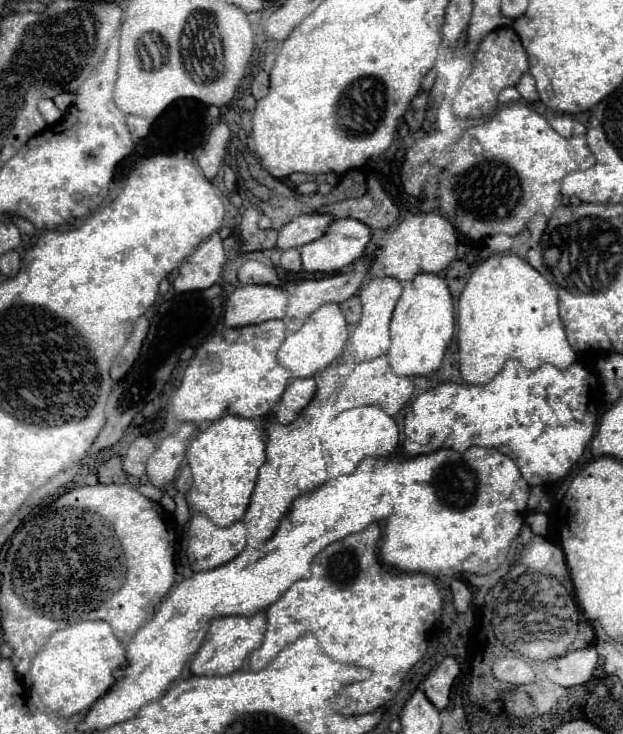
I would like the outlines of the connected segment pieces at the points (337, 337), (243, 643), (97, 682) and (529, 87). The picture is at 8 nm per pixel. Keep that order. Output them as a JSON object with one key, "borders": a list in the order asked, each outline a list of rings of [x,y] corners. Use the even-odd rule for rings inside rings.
{"borders":[[[[325,303],[303,323],[299,331],[287,335],[287,339],[279,347],[277,359],[285,369],[293,373],[293,377],[313,377],[315,371],[327,367],[331,361],[335,361],[341,355],[345,341],[347,341],[347,321],[339,305]]],[[[257,613],[255,617],[217,617],[211,621],[211,627],[197,649],[197,653],[191,657],[189,669],[197,677],[215,677],[215,675],[231,675],[241,669],[245,657],[261,645],[265,637],[265,615]]],[[[79,621],[79,623],[67,625],[65,629],[51,635],[51,639],[45,643],[45,647],[33,659],[31,681],[33,681],[33,687],[37,689],[37,693],[41,695],[43,703],[51,711],[55,711],[63,717],[69,717],[69,715],[75,715],[81,711],[89,711],[119,681],[119,677],[115,673],[125,667],[127,667],[127,647],[125,647],[125,643],[121,643],[115,637],[111,625],[107,621]]],[[[525,73],[525,75],[521,77],[521,81],[517,83],[517,91],[519,91],[521,97],[523,97],[525,101],[529,101],[529,103],[535,103],[535,101],[539,99],[539,95],[537,95],[537,87],[535,87],[535,81],[533,81],[533,77],[531,77],[529,73]]]]}

